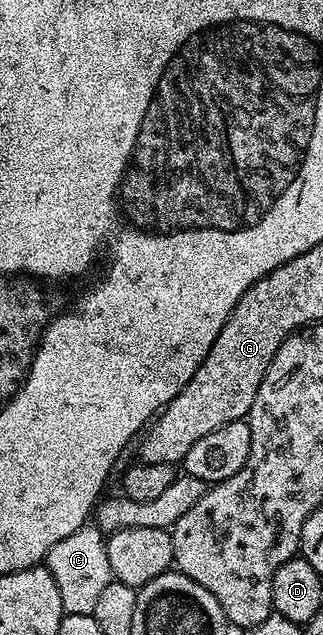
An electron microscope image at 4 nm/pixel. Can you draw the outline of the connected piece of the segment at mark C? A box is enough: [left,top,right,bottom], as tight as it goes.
[44,524,114,614]

